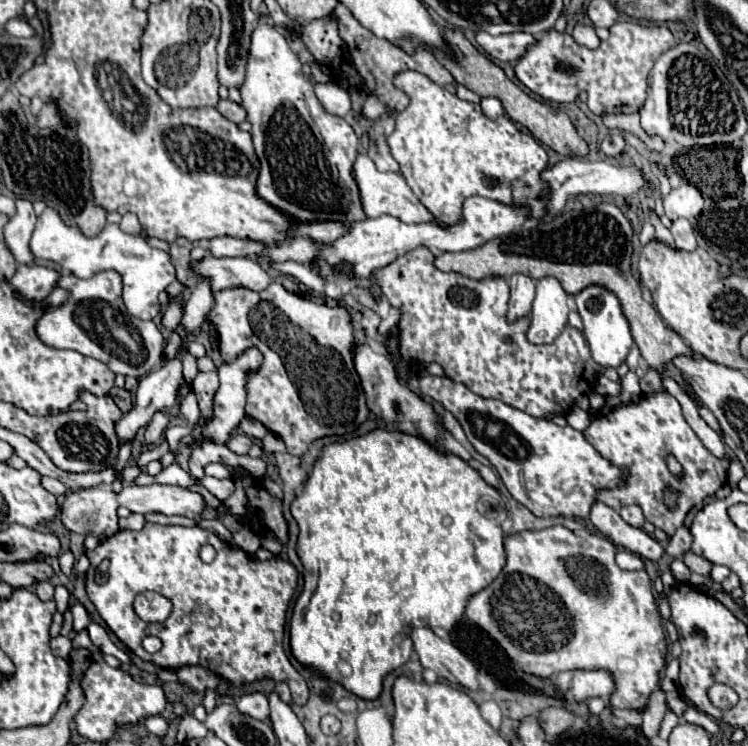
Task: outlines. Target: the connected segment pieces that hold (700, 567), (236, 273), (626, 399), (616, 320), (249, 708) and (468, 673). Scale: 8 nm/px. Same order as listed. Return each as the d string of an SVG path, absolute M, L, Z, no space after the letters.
M688 551L684 555L684 563L690 567L690 571L702 575L702 577L710 577L710 569L712 569L712 563L708 559L702 559L700 555L694 555L692 551Z
M208 255L202 261L194 261L192 269L200 277L208 277L212 291L222 291L230 287L246 287L250 291L262 291L270 285L266 269L252 259L234 257L234 259L216 259Z
M628 373L620 383L622 383L622 395L620 395L622 403L634 403L640 399L642 391L638 385L638 377L634 373Z
M592 285L576 295L576 305L578 305L578 313L584 321L584 339L590 347L592 359L602 367L614 367L614 369L620 367L626 361L634 341L630 335L630 325L620 309L618 299L610 291L602 289L598 285Z
M252 693L252 695L240 697L238 709L240 709L244 715L250 715L250 717L260 719L260 721L266 721L268 715L270 715L268 699L266 699L266 695L262 695L262 693Z
M426 627L414 629L412 641L424 669L436 671L438 677L450 685L462 685L472 691L480 687L476 665L458 647L440 639Z

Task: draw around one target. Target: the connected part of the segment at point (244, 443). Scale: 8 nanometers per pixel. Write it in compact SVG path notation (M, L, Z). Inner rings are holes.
M236 433L230 441L228 441L228 447L234 451L234 453L248 453L248 449L252 447L252 439L244 433Z

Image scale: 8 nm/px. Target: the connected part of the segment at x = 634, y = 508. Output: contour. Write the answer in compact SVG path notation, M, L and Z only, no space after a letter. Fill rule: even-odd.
M628 505L628 507L622 507L620 509L620 517L630 523L632 527L642 527L644 523L644 515L642 515L642 509L638 505Z

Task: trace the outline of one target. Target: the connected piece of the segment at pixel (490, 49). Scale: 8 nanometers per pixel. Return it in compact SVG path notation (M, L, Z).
M486 31L476 33L478 45L494 59L514 63L530 43L534 43L532 35L526 33L510 33L510 35L488 35Z

